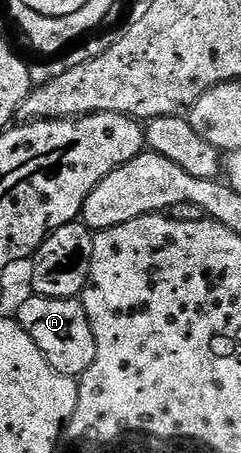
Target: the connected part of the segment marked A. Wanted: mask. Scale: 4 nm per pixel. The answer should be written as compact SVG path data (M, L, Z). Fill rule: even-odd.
M34 296L21 308L16 322L35 340L35 348L43 352L47 364L68 378L80 379L91 364L95 364L95 332L91 332L91 320L87 320L85 305L76 298L43 298Z

